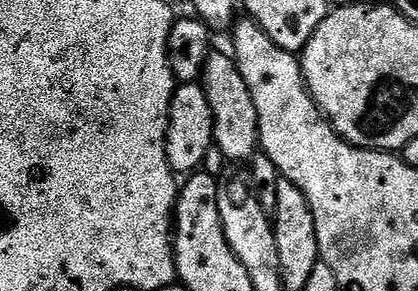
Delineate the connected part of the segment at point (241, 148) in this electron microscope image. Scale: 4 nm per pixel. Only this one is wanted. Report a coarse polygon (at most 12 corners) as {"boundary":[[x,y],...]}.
{"boundary":[[213,51],[201,84],[215,146],[231,163],[260,148],[259,116],[234,56]]}

